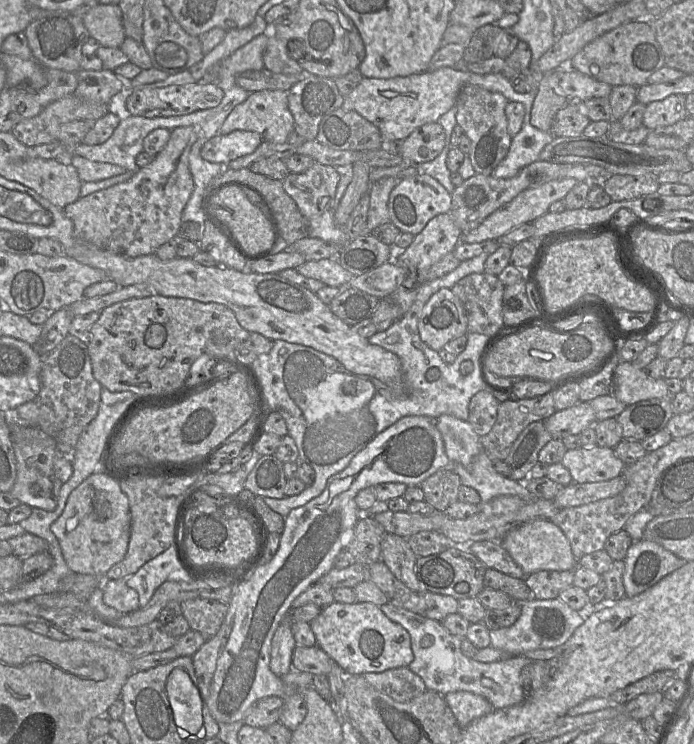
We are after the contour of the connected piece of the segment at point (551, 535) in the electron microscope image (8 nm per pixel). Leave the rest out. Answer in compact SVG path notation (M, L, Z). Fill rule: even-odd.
M534 520L513 528L506 533L500 543L521 567L525 576L540 570L573 570L578 564L578 560L572 554L568 539L550 520Z

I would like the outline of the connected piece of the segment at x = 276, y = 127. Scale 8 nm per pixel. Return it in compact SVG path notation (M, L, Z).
M262 90L250 93L243 103L231 111L219 129L218 135L227 135L236 130L256 132L262 140L268 142L287 142L289 134L295 130L294 119L288 108L287 92Z

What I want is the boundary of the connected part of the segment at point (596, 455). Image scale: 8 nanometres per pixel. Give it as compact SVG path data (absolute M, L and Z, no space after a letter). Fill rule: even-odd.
M594 445L567 450L561 463L568 469L574 483L591 483L611 480L622 474L626 464L614 453L614 449Z

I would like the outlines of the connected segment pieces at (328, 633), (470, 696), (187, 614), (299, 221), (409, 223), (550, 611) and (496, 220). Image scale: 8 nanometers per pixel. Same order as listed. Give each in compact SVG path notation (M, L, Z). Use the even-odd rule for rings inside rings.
M332 602L322 608L309 625L316 638L316 645L346 674L379 673L392 668L407 667L414 659L411 637L407 630L390 620L379 606L370 602Z
M467 691L449 692L444 695L444 698L460 728L466 727L473 720L490 713L494 709L486 698Z
M200 598L186 600L180 607L190 629L201 633L206 641L218 633L228 611L227 604Z
M226 167L222 174L211 181L206 194L229 182L252 186L261 194L277 225L278 238L287 246L308 236L308 220L284 191L282 181L255 174L248 168L233 170Z
M418 174L398 181L389 195L389 221L402 233L419 234L439 214L450 213L452 196L443 185L427 174Z
M531 598L521 604L521 614L513 625L489 631L490 646L503 651L507 656L519 656L531 650L561 647L583 622L584 618L577 611L558 598L548 600Z
M565 178L522 191L510 202L489 215L476 229L467 234L462 233L461 242L479 243L485 240L499 240L514 228L525 223L533 223L537 218L548 212L548 208L553 202L564 199L567 193L578 183L574 178Z

